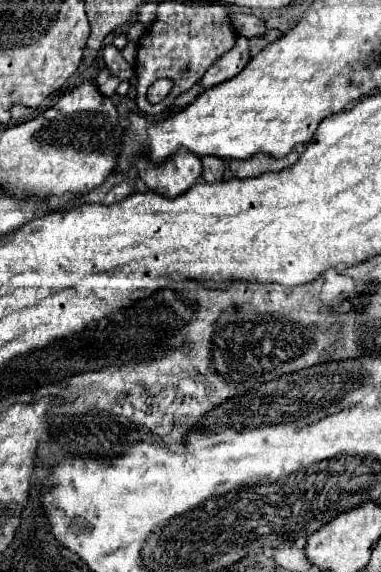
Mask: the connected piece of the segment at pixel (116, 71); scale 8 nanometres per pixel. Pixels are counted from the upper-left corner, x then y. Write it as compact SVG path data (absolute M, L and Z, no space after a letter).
M106 45L102 51L102 57L104 57L104 63L114 77L118 77L120 81L128 81L132 77L134 69L124 61L120 49L116 49L114 45Z

